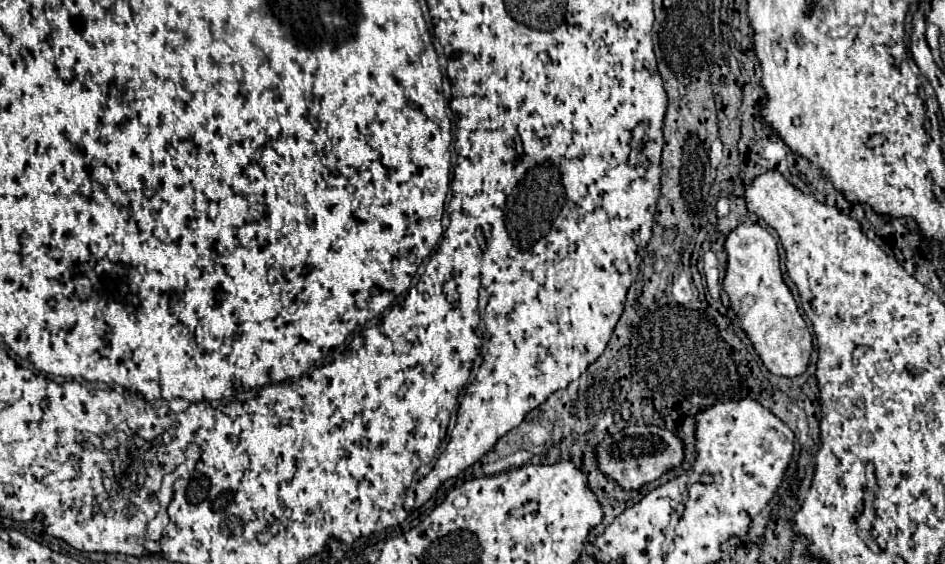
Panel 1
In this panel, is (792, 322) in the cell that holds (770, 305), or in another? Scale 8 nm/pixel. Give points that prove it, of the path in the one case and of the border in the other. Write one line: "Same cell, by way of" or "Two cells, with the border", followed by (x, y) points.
Same cell, by way of (780, 315)

